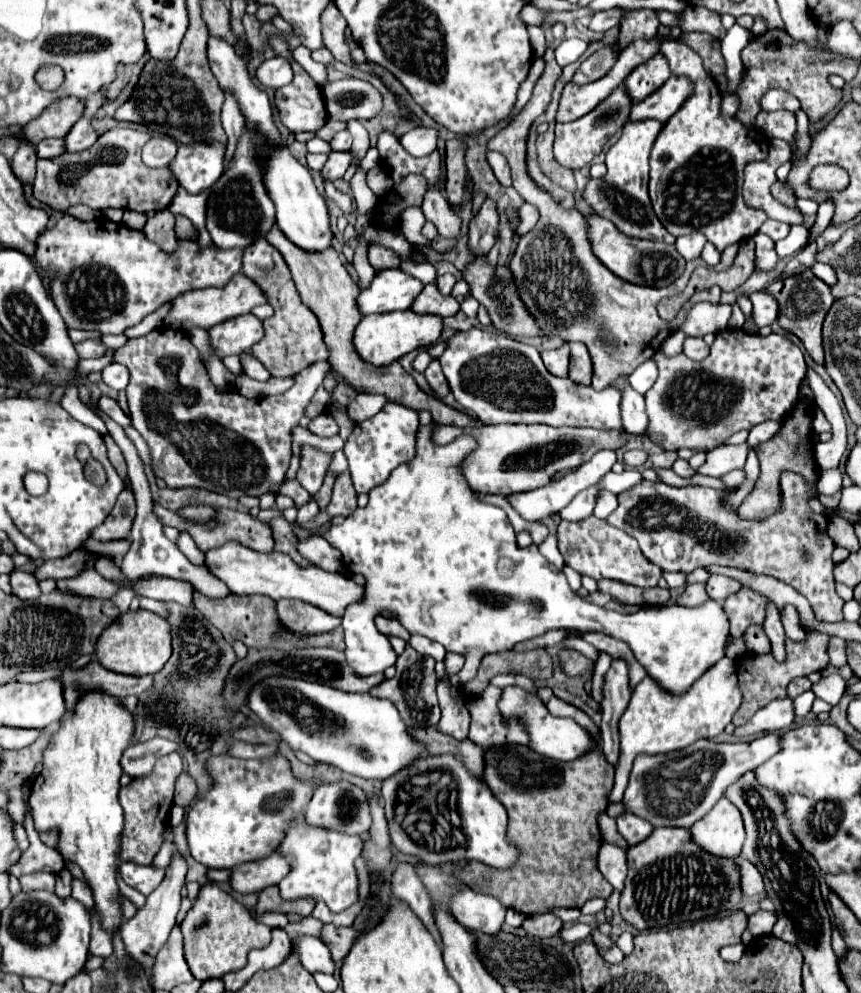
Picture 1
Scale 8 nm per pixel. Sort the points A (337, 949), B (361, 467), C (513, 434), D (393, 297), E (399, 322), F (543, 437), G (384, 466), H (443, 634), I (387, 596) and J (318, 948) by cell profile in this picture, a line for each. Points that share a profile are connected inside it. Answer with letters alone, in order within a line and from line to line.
A
B G
C F
D
E
H I
J

